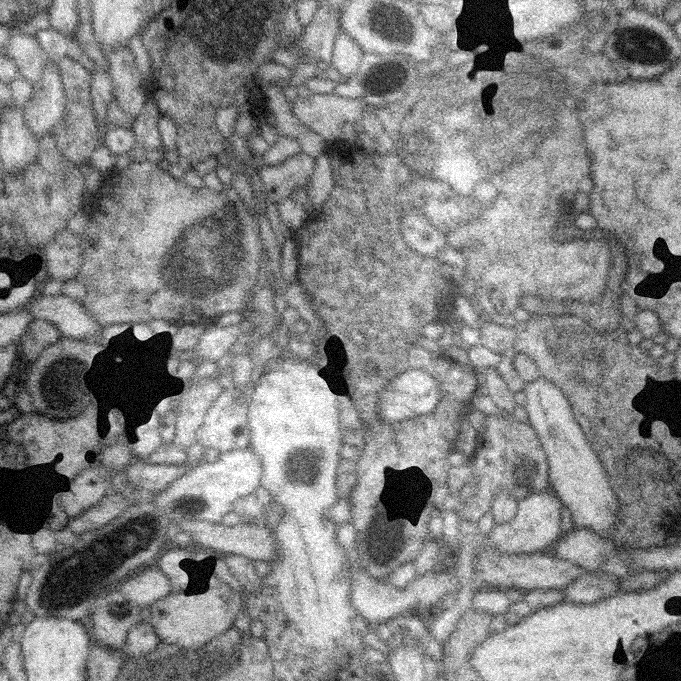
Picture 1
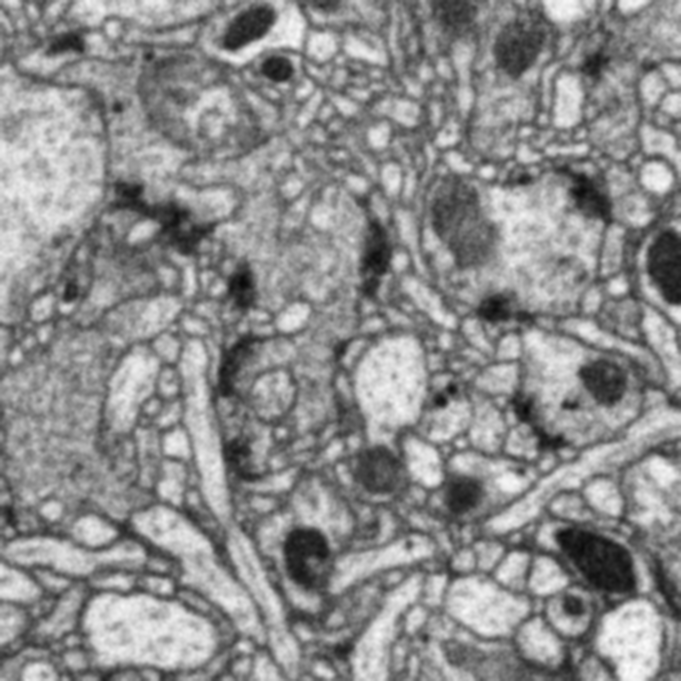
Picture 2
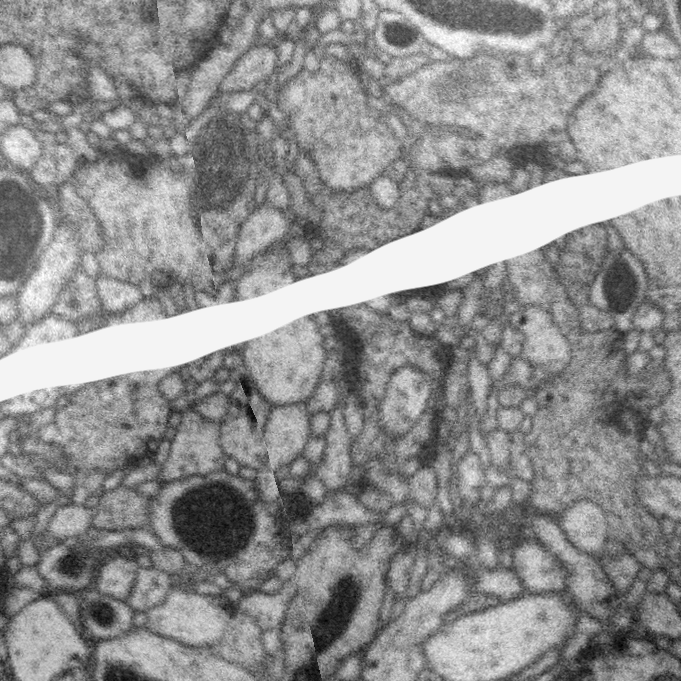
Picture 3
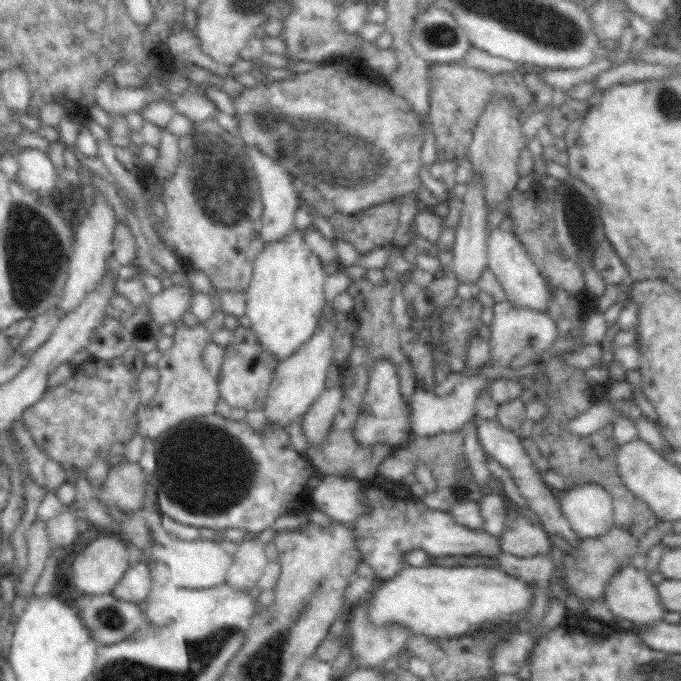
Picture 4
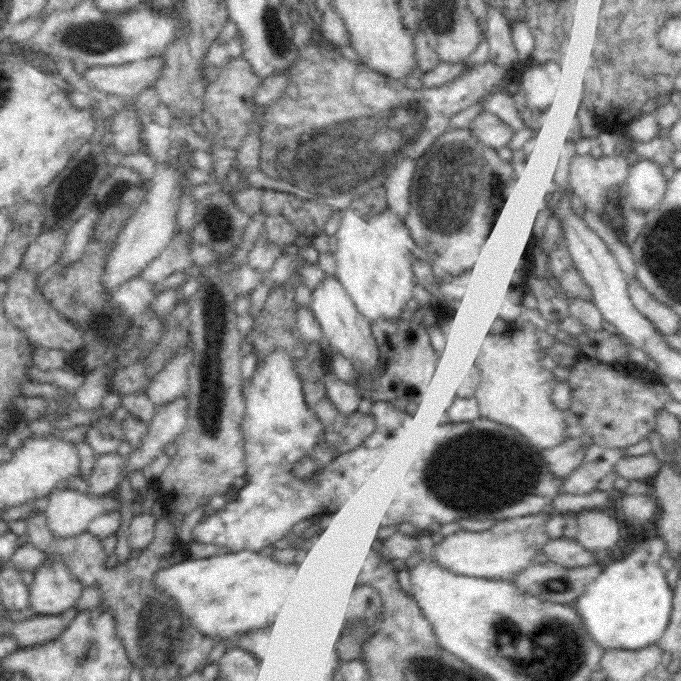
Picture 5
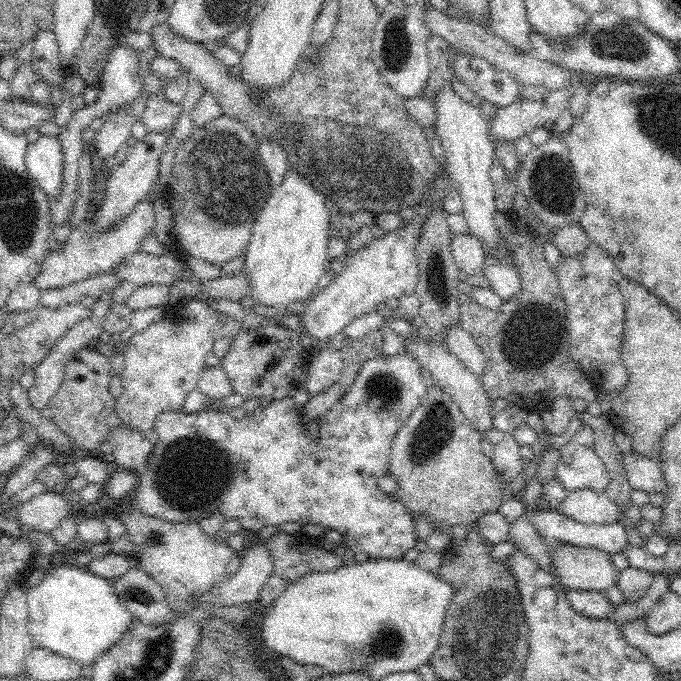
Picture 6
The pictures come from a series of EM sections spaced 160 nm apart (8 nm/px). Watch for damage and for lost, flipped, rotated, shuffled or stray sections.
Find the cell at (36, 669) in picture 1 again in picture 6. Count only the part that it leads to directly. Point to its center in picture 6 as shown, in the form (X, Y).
(72, 613)

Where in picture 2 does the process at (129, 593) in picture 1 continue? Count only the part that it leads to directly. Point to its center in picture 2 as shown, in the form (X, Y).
(547, 577)

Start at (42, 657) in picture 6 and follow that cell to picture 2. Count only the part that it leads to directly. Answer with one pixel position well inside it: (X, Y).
(594, 676)

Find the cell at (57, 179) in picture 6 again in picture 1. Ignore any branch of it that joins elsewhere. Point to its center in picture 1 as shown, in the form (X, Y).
(18, 147)

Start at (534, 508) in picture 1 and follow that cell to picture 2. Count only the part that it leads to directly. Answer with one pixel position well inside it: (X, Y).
(175, 535)

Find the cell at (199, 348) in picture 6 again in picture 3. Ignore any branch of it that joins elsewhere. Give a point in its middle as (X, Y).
(195, 451)

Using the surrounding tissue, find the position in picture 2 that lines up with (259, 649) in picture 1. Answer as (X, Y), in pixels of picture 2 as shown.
(419, 657)

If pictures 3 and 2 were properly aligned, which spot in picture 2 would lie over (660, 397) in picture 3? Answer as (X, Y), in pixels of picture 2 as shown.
(13, 400)

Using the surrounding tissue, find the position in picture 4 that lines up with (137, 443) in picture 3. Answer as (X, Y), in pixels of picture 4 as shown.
(131, 427)

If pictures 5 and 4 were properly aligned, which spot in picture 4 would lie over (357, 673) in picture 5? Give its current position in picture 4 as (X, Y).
(307, 670)

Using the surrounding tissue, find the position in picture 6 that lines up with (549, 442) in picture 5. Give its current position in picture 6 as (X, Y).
(141, 444)

